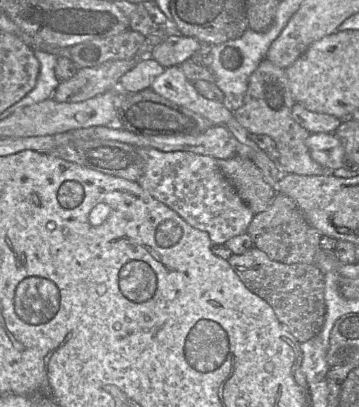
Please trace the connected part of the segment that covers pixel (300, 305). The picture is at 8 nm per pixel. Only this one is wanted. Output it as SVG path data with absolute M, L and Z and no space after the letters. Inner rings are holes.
M256 247L242 254L232 254L227 261L244 285L272 307L278 320L299 343L307 342L321 332L327 306L324 274L317 266L274 261Z

